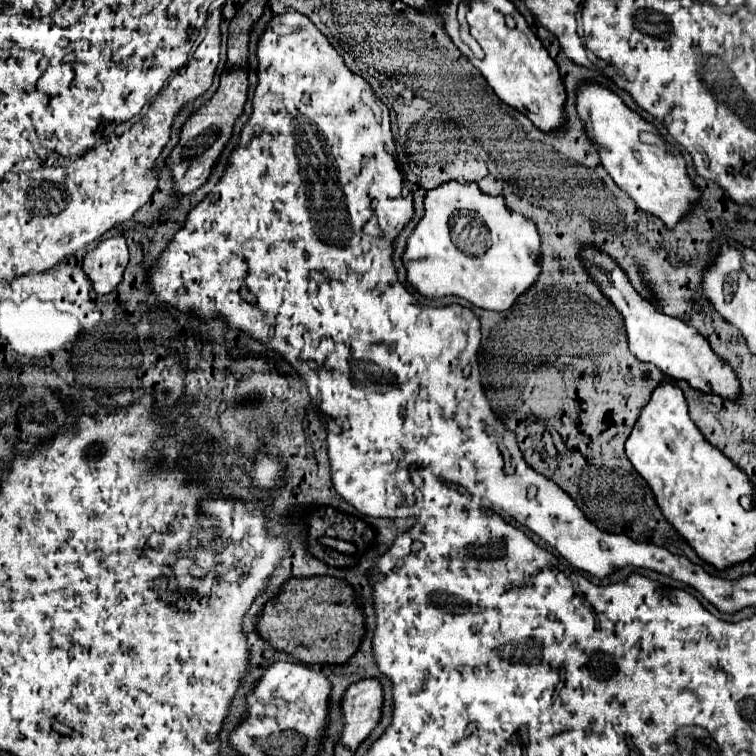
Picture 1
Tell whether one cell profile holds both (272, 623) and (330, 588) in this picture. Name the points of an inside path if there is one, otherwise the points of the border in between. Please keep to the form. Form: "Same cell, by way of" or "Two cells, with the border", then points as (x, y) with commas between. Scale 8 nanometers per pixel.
Same cell, by way of (308, 608), (325, 593)

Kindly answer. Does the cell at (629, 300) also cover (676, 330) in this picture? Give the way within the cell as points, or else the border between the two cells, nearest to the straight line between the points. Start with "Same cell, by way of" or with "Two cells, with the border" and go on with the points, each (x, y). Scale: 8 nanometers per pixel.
Same cell, by way of (651, 324)

